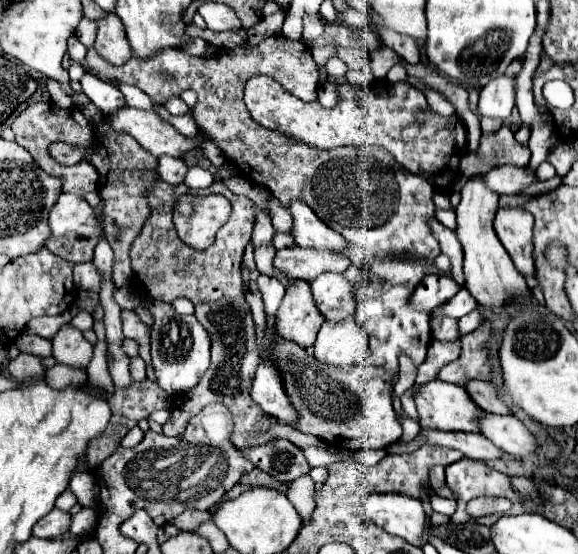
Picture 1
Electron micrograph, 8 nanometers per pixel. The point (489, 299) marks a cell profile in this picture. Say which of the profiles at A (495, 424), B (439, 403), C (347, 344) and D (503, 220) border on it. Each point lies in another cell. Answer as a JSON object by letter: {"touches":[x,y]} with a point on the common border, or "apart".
{"A":"apart","B":"apart","C":"apart","D":{"touches":[503,246]}}

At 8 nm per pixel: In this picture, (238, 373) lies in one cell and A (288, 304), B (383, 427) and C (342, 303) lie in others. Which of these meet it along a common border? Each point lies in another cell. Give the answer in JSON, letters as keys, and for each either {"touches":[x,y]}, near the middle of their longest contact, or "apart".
{"A":"apart","B":{"touches":[307,433]},"C":"apart"}

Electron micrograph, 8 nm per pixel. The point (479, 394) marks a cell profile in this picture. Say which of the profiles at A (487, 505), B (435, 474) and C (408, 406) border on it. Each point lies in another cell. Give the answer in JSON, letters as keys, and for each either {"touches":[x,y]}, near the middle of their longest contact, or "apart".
{"A":"apart","B":"apart","C":"apart"}

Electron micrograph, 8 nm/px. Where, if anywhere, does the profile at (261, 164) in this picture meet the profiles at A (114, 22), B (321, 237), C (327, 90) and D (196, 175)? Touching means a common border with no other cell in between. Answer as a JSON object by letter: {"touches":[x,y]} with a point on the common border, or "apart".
{"A":{"touches":[110,61]},"B":{"touches":[319,218]},"C":{"touches":[316,92]},"D":"apart"}

